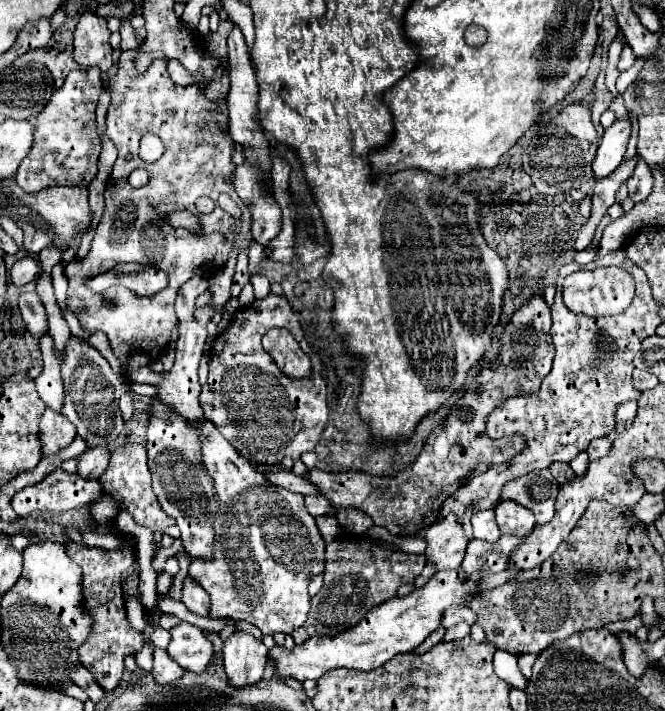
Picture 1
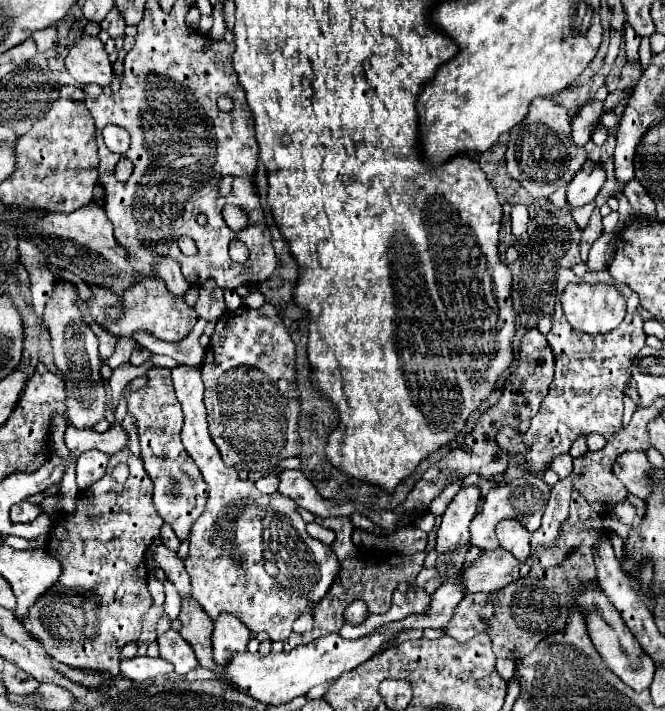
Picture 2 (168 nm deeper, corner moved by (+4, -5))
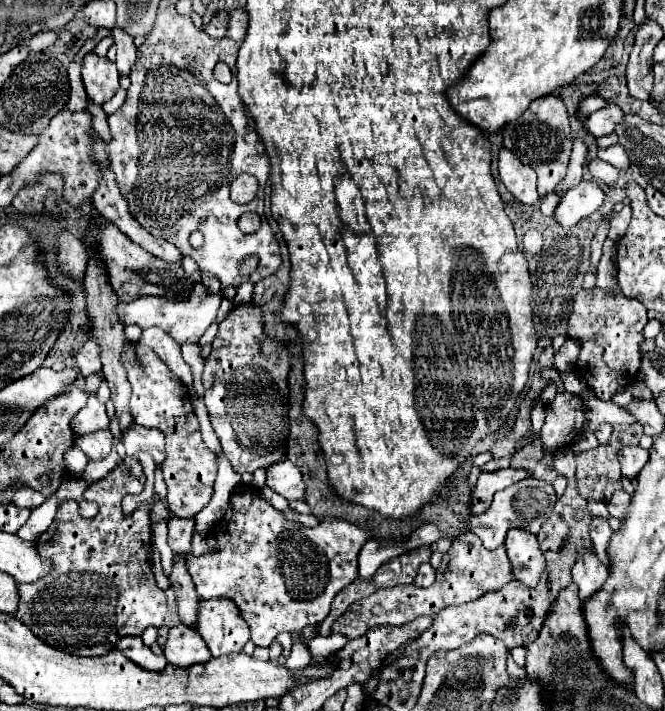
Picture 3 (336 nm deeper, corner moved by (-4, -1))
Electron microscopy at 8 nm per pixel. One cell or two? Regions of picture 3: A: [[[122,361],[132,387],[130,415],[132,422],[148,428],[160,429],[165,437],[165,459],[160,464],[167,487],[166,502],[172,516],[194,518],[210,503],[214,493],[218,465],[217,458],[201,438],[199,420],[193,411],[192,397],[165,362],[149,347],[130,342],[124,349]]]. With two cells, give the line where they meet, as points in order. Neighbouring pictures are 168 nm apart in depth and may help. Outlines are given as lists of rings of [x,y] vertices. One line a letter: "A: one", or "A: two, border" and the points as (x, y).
A: one

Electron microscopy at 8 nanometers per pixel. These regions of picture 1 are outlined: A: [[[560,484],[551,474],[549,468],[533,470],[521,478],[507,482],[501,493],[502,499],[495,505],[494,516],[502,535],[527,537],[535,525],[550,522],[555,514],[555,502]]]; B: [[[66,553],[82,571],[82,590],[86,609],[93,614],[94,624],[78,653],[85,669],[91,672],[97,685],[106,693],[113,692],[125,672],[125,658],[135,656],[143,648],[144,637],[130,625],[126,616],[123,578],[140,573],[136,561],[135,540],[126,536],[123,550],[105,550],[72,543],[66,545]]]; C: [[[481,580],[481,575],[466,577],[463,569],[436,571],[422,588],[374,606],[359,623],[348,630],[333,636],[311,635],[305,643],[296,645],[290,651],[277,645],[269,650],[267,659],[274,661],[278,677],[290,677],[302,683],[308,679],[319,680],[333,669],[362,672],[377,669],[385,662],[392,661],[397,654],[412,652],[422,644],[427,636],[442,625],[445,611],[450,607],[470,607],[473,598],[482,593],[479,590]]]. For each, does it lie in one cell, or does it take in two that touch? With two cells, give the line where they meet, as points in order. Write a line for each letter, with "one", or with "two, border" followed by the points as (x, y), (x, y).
A: two, border (503, 498), (511, 498), (524, 505), (533, 514), (538, 524)
B: one
C: one

